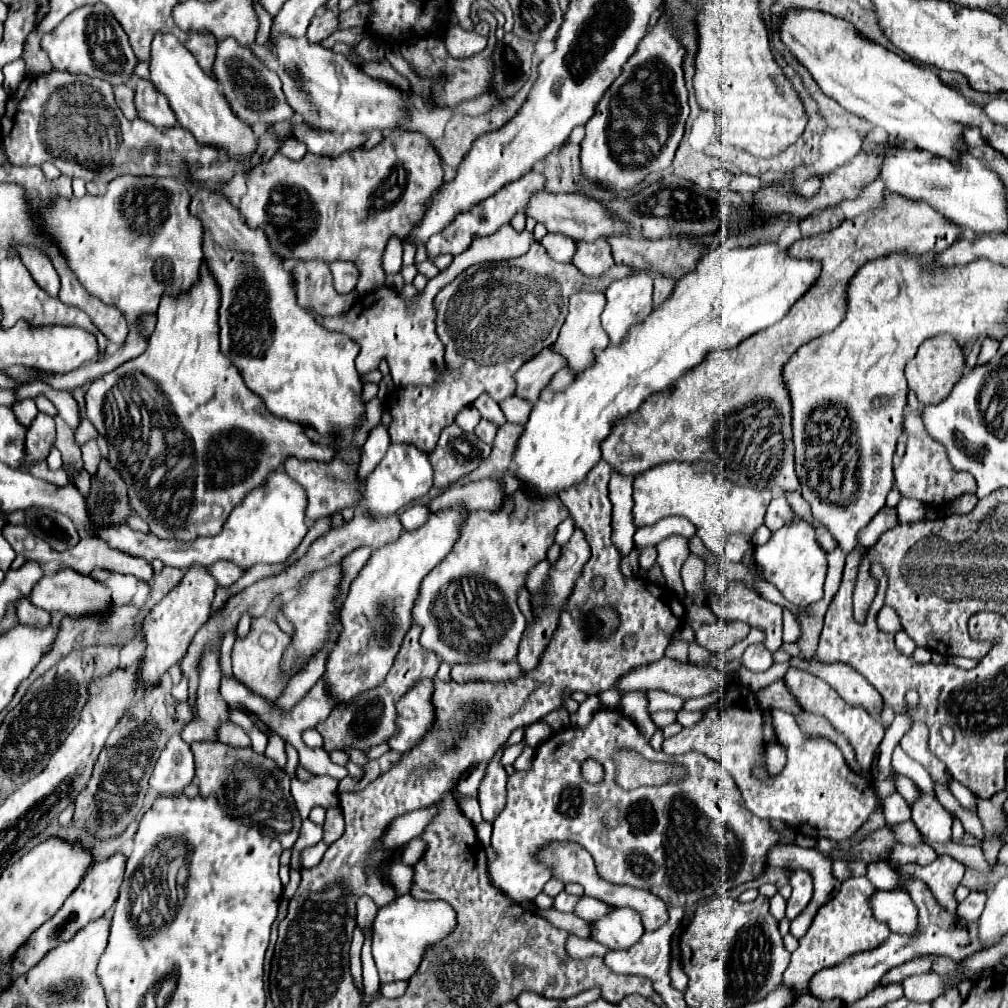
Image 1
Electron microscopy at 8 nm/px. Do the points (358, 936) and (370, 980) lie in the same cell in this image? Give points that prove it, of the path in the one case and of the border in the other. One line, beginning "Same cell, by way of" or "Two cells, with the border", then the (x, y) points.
Two cells, with the border (363, 993), (364, 987), (362, 983), (363, 977), (361, 951), (365, 940), (365, 934)

